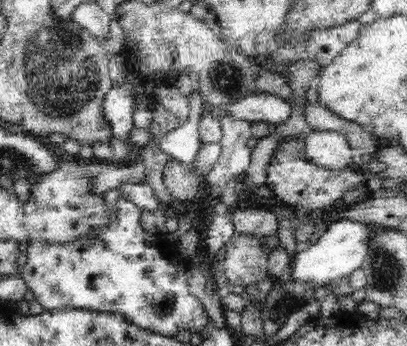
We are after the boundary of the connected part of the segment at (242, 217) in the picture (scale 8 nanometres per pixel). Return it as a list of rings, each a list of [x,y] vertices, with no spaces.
[[[234,208],[231,213],[231,220],[235,225],[235,231],[255,237],[271,237],[271,235],[277,234],[277,229],[279,229],[277,213],[263,208],[245,208],[242,210]]]

